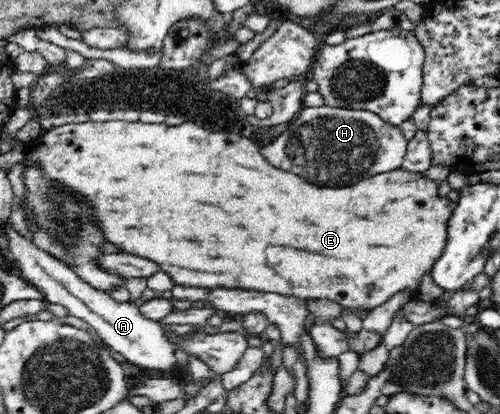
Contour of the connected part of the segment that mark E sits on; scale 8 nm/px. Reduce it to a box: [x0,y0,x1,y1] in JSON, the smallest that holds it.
[25,120,455,310]

